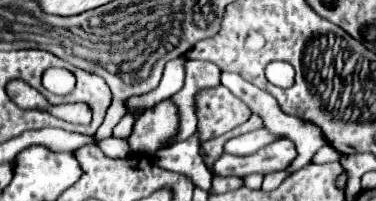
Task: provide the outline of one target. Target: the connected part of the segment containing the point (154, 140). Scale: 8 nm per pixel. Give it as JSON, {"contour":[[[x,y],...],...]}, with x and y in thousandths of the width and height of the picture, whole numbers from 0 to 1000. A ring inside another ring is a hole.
{"contour":[[[431,498],[410,537],[378,557],[351,637],[351,667],[335,687],[351,756],[404,776],[436,726],[436,706],[468,667],[473,567],[468,527],[452,498]]]}

